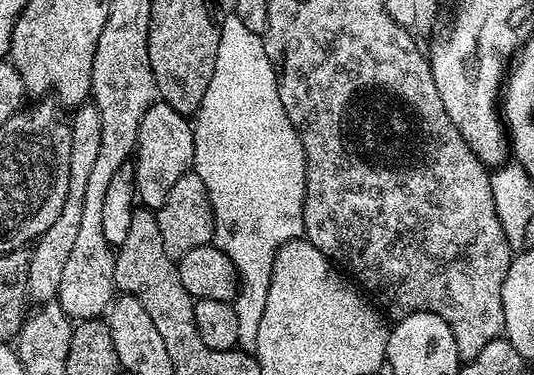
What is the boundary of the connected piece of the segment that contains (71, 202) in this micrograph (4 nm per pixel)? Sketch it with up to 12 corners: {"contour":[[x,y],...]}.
{"contour":[[100,112],[69,119],[68,196],[29,251],[29,301],[58,297],[100,148]]}

